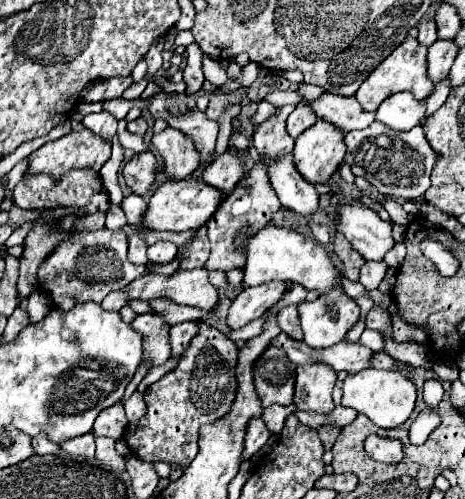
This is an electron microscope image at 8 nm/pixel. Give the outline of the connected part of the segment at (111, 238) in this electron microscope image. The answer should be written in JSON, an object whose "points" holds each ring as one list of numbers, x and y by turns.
{"points":[[111,230,101,232,89,232,81,236,73,236,73,240,67,240,41,264,39,272,39,290,49,292,53,304,65,312,69,312,75,304,81,302,103,302,103,298,113,292,125,288,135,278,143,276,147,272,147,266,141,264,141,268,127,258,127,236,123,230,117,230,111,234]]}

